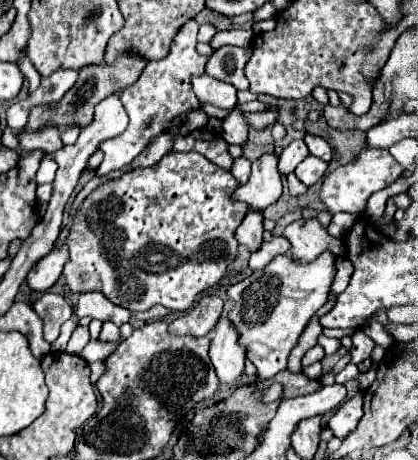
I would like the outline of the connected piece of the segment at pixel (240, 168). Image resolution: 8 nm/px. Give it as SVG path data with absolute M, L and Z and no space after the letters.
M244 156L236 158L234 166L232 166L232 176L236 178L238 186L242 186L248 180L248 176L250 176L250 160L246 160Z

